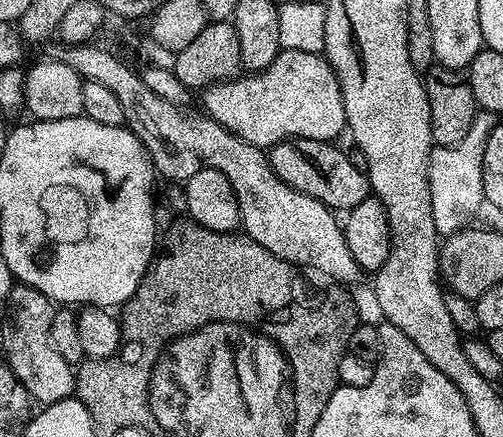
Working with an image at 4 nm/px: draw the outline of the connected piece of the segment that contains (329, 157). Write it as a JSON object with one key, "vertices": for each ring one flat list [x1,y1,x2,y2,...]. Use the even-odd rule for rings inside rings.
{"vertices":[[287,138,268,151,271,168,291,188,319,200,334,212,347,212,355,204,370,197,369,175,360,171,356,161,345,155,332,141,320,142,310,138]]}

